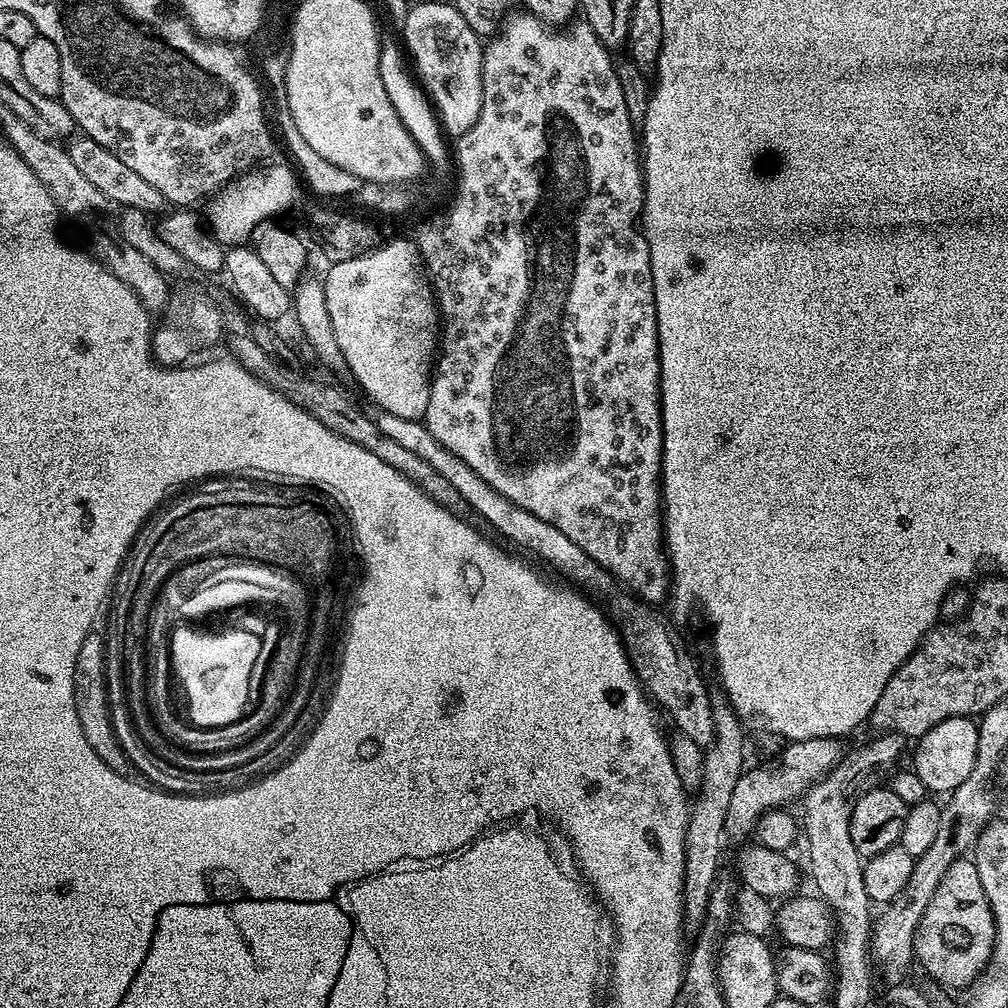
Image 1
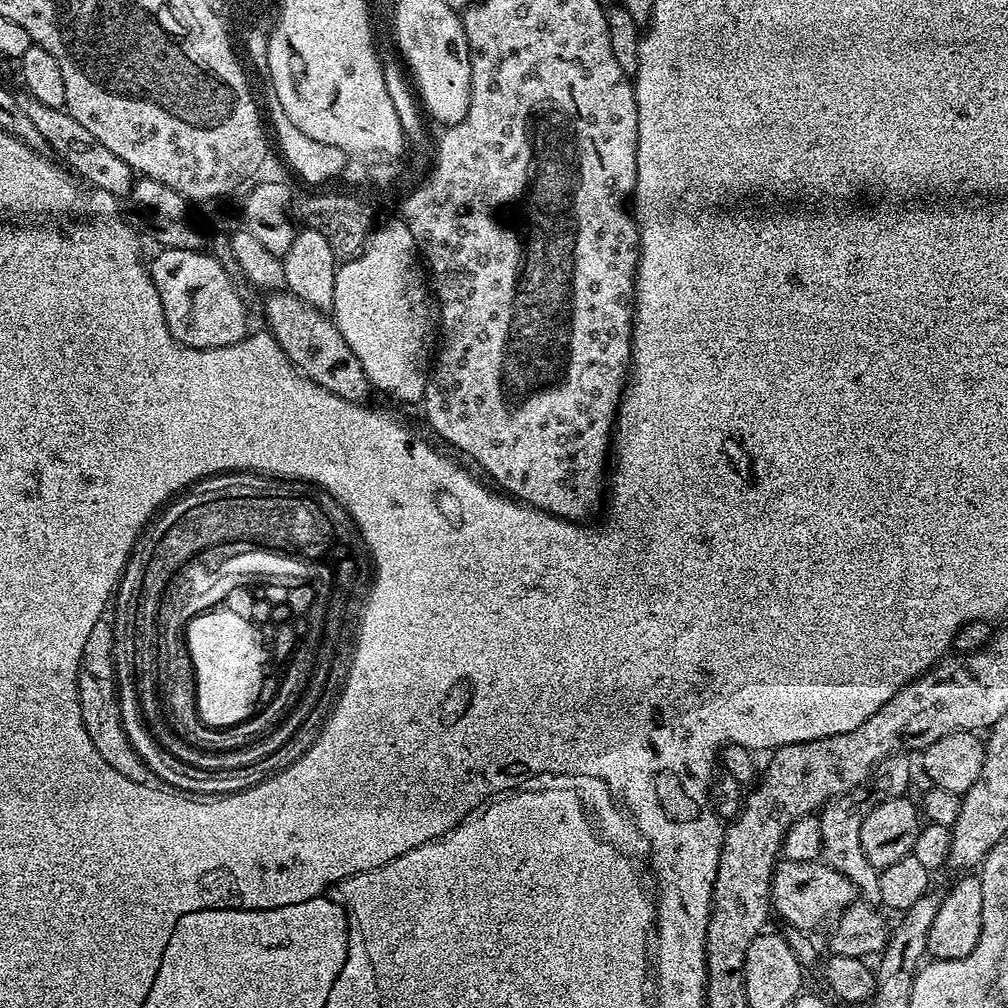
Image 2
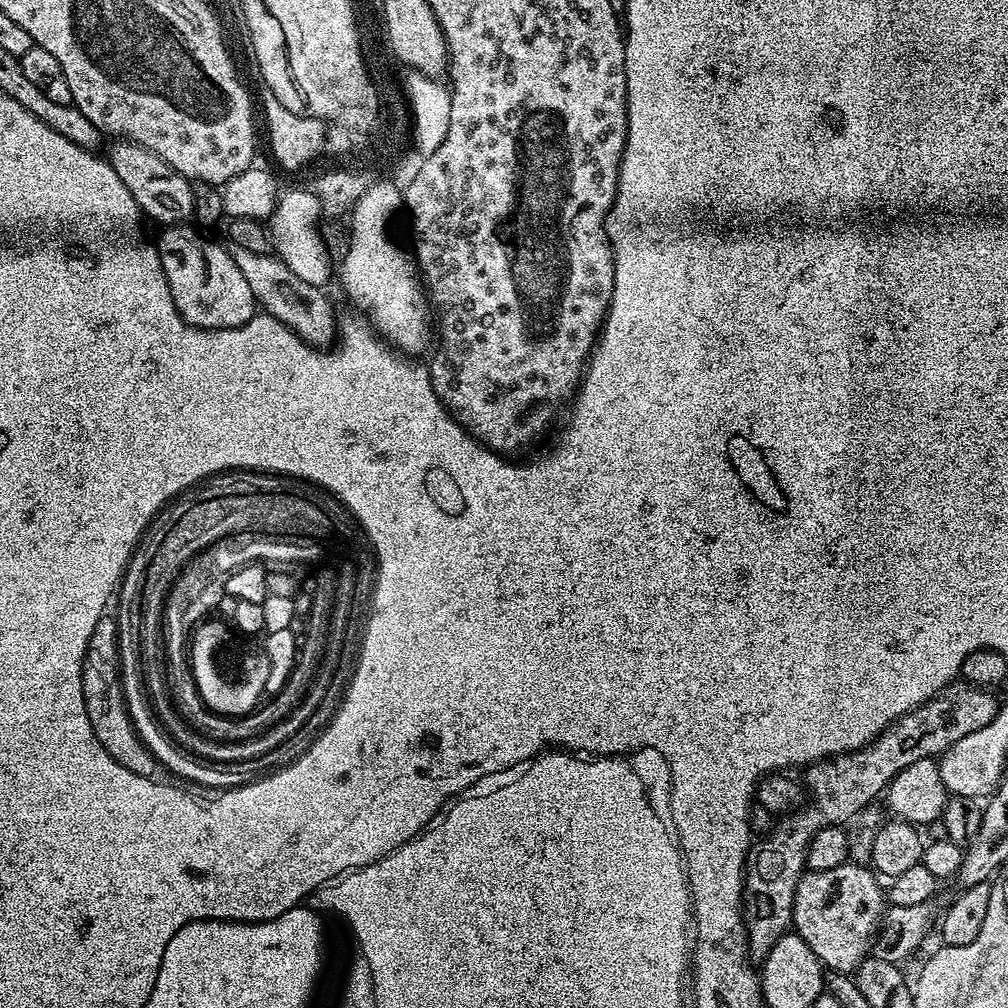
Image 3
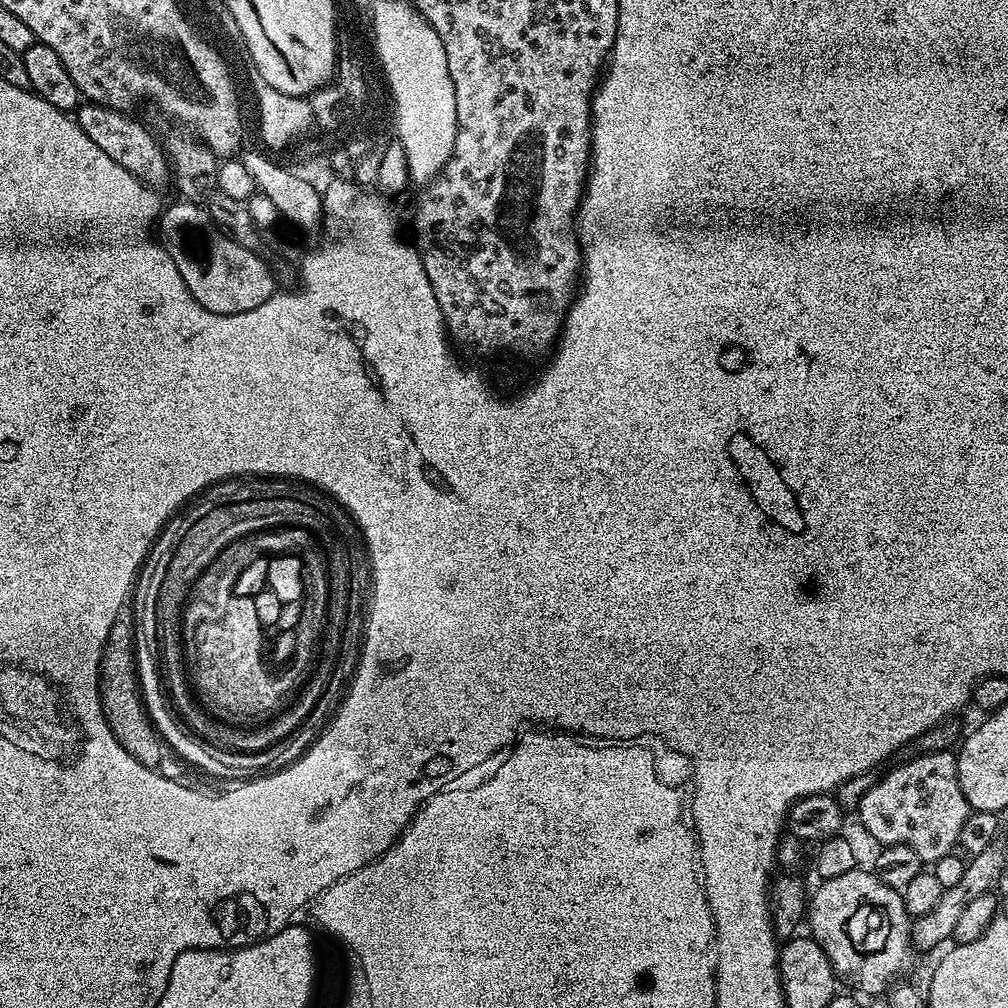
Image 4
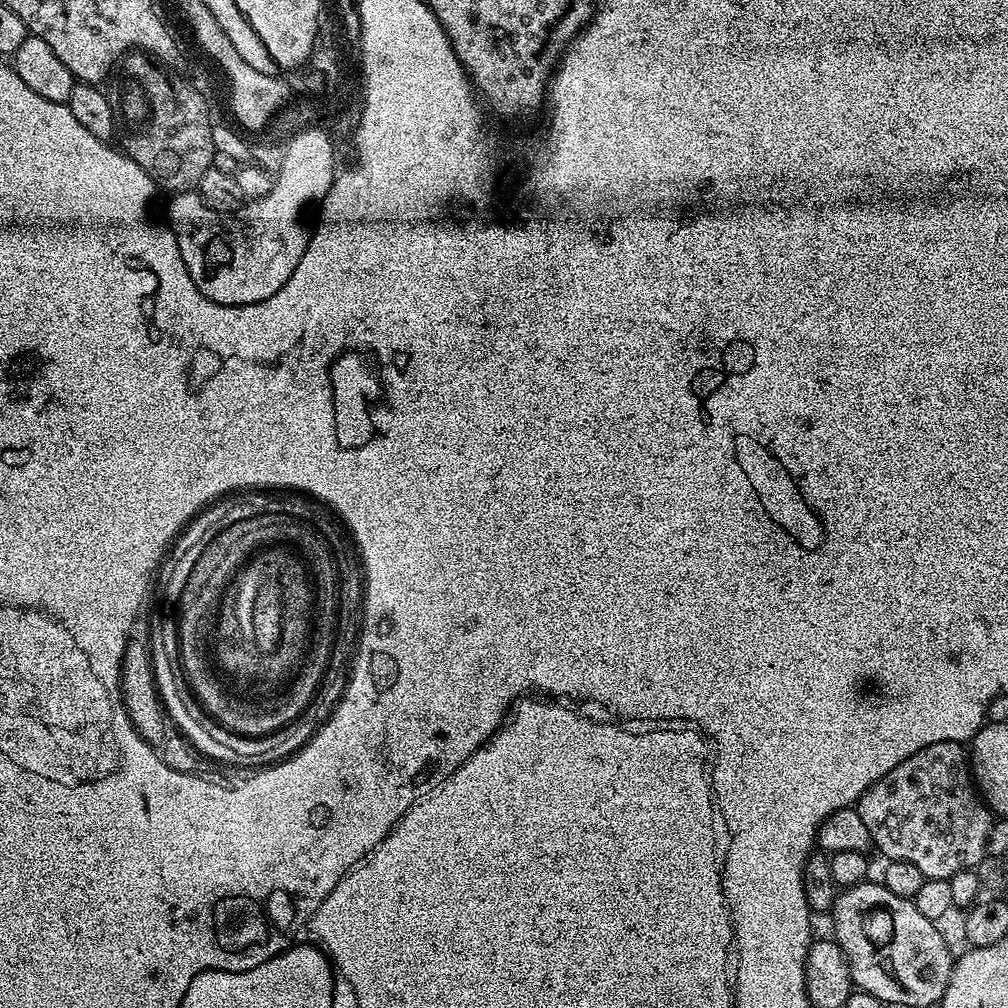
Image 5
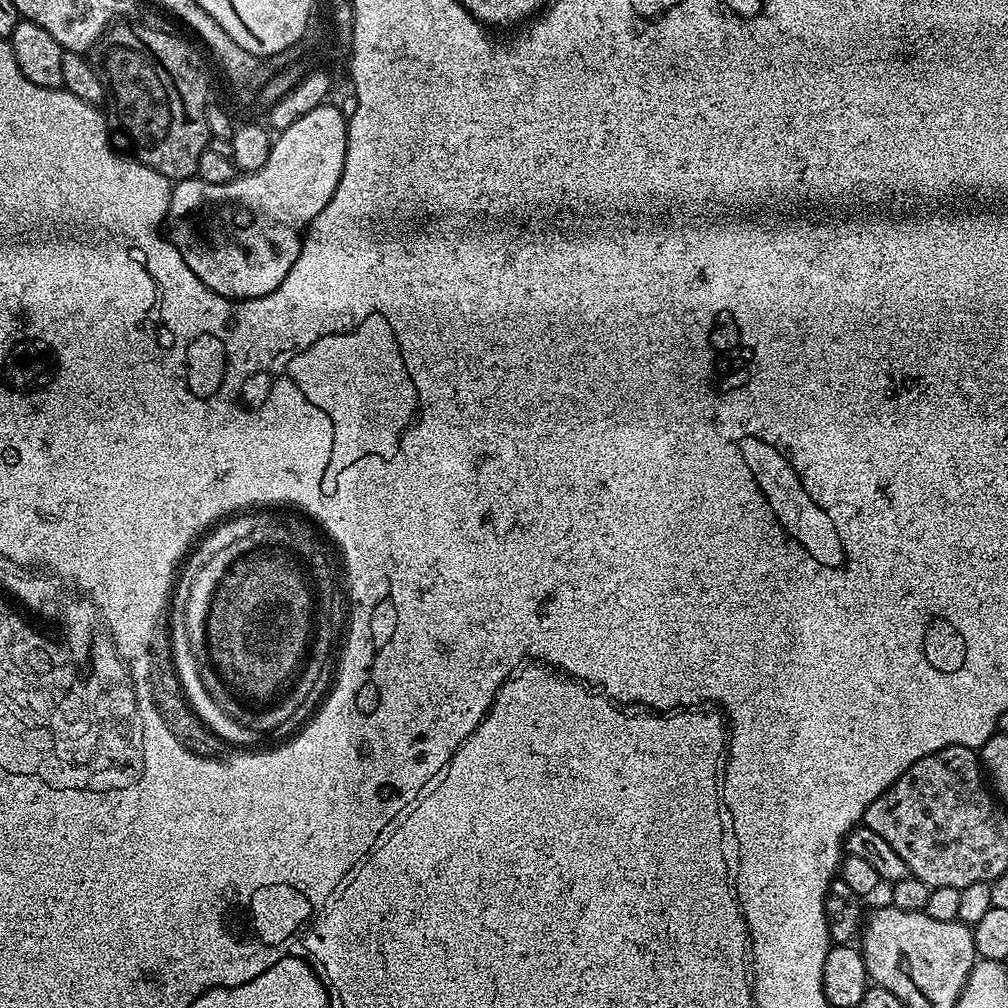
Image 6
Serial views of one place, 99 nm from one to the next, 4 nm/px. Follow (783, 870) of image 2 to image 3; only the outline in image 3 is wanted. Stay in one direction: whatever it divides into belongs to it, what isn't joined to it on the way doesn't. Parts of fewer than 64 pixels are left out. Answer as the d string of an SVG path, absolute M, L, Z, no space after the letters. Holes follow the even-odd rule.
M845 862L830 870L805 871L801 876L794 894L792 928L802 938L802 942L814 950L825 969L852 974L869 955L870 945L881 927L884 908L886 909L886 892L882 884L880 888L879 882L881 883L877 873L871 867L855 862Z

